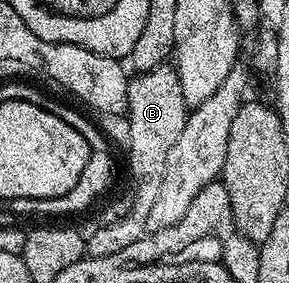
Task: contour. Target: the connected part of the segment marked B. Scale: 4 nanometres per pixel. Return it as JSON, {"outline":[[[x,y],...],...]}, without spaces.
{"outline":[[[170,62],[161,64],[157,69],[140,71],[127,85],[127,110],[129,121],[129,145],[125,149],[127,163],[131,166],[131,183],[135,196],[129,213],[113,224],[96,226],[96,231],[86,236],[85,251],[90,257],[109,257],[109,253],[121,253],[125,245],[133,245],[133,241],[142,239],[148,234],[149,212],[157,201],[157,193],[161,189],[161,180],[165,174],[165,161],[169,158],[169,149],[177,137],[181,137],[181,129],[185,129],[189,108],[181,93],[179,74]]]}

